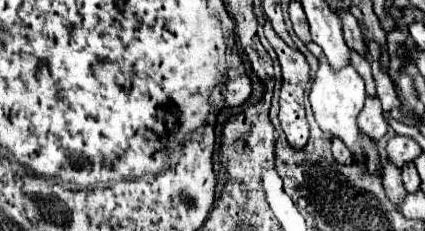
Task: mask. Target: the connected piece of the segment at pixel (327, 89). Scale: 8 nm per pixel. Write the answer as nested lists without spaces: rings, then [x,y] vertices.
[[[322,56],[320,58],[320,68],[316,72],[316,78],[312,82],[312,90],[310,90],[310,104],[312,104],[312,112],[314,118],[318,122],[318,126],[322,128],[324,134],[328,136],[338,136],[354,154],[354,158],[360,158],[360,146],[358,146],[358,124],[356,124],[356,116],[362,110],[366,100],[366,90],[364,90],[364,80],[362,76],[356,72],[356,68],[352,64],[344,66],[342,70],[332,70],[328,60]]]

